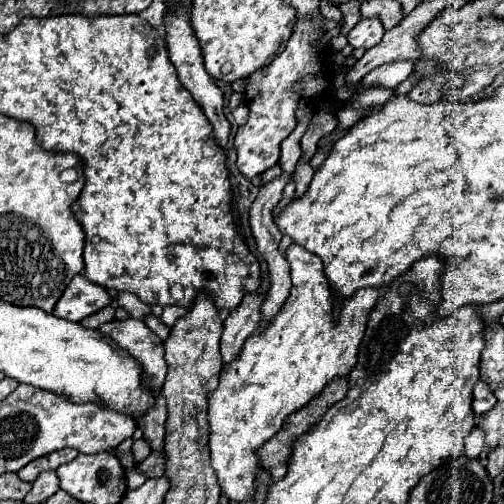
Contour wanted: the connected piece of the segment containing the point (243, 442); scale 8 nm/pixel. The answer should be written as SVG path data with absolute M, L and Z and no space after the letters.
M299 244L289 246L287 260L291 266L291 294L277 312L277 316L269 322L269 326L257 334L253 334L237 354L237 360L223 364L217 374L217 384L209 390L208 421L210 426L209 448L211 466L217 474L223 494L235 502L251 502L255 494L255 480L259 470L257 448L265 444L275 432L281 430L285 416L297 412L297 408L305 406L307 400L313 400L329 380L347 378L351 368L357 364L357 348L363 340L367 318L377 304L379 290L377 288L361 288L351 298L347 298L337 316L337 324L333 322L333 294L331 286L323 272L323 262L317 254L305 250Z

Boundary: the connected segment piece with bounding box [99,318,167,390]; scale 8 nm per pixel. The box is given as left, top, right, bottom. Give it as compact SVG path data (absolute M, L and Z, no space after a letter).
M111 320L99 326L103 336L109 336L121 350L135 358L143 368L143 384L151 390L159 390L167 364L163 358L163 342L141 320Z

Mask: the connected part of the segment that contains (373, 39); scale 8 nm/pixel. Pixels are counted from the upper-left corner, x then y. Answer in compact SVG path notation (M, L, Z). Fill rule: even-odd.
M365 18L365 20L359 20L355 24L355 28L347 34L347 40L353 48L363 48L363 50L369 50L373 48L375 44L381 42L385 34L385 28L379 20L375 18Z

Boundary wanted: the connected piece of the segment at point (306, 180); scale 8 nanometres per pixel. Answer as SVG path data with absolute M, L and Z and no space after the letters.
M299 161L297 163L293 174L293 180L296 183L294 198L299 198L306 192L313 174L314 171L310 165L310 161Z

